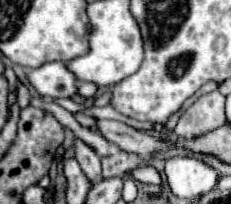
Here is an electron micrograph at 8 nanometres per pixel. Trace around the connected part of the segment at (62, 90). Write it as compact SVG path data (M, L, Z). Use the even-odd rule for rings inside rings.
M46 63L38 69L30 69L28 81L42 97L50 99L74 97L78 93L78 79L66 69L66 63Z

